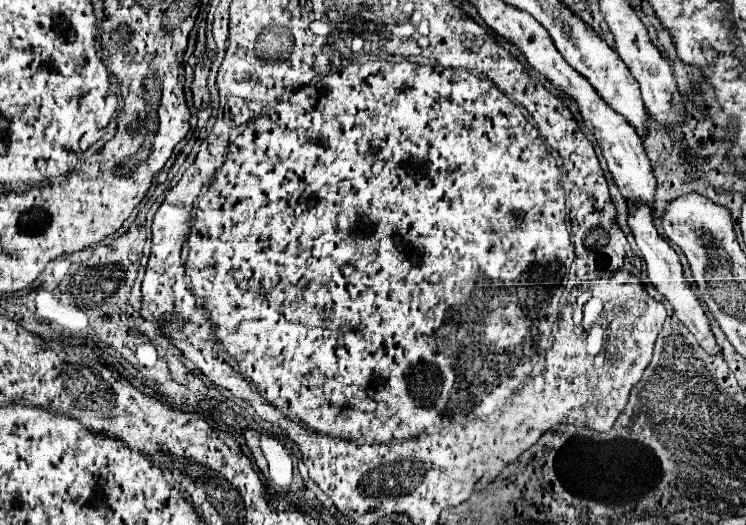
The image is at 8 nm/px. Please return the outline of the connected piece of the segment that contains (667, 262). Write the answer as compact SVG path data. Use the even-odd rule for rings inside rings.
M627 204L627 222L629 222L629 228L631 228L633 236L635 236L635 242L637 242L639 250L641 250L641 254L643 254L643 260L647 264L647 274L649 274L651 284L667 298L667 302L673 306L677 318L695 334L697 342L709 354L717 354L719 346L715 344L715 338L713 338L711 328L709 328L709 320L703 314L703 306L699 304L697 296L691 290L691 284L683 276L677 252L667 244L667 240L653 226L653 222L651 222L651 208L631 208L631 204Z

